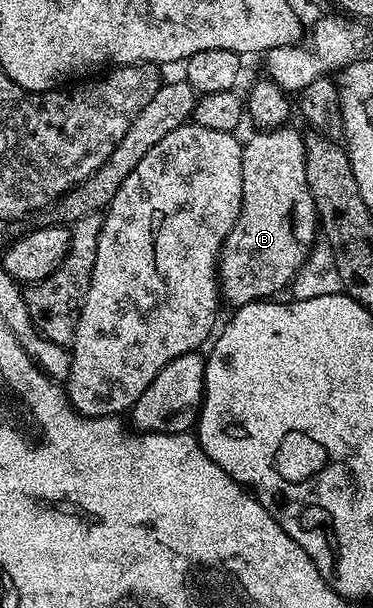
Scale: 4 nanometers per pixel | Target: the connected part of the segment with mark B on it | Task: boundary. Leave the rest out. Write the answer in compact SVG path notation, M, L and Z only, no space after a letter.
M292 126L281 128L269 128L256 131L255 137L251 141L243 144L243 161L241 162L241 178L243 179L243 197L241 198L241 214L237 216L237 222L233 230L229 232L229 238L225 238L222 250L219 251L219 282L221 285L221 296L224 301L227 300L231 306L242 306L244 304L253 304L266 301L268 298L275 298L283 287L285 289L294 281L299 271L302 270L303 263L311 252L317 241L317 235L320 231L319 218L315 215L315 199L309 190L309 178L305 178L305 136L299 133Z

